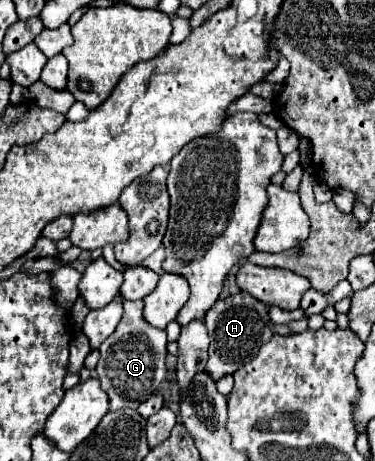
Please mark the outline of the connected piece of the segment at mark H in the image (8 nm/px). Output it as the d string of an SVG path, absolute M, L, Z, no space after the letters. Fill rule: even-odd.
M245 291L219 299L209 309L205 317L205 327L211 337L207 373L213 381L219 381L225 375L233 375L247 361L255 359L255 353L261 349L261 345L265 345L273 337L269 307Z

